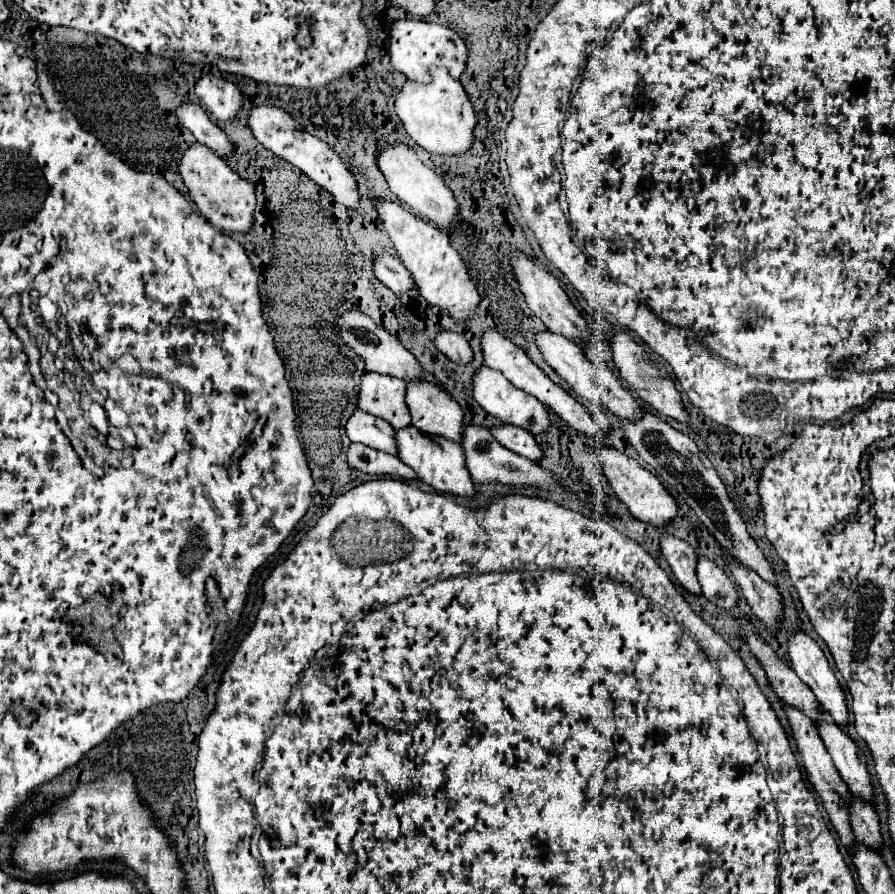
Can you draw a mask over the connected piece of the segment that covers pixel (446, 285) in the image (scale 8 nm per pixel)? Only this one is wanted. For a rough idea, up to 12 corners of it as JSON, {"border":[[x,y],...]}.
{"border":[[372,200],[422,298],[452,318],[478,308],[446,234]]}

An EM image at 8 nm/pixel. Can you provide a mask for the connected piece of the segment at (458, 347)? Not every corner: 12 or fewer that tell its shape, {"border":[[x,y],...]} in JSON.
{"border":[[440,330],[434,344],[452,362],[472,360],[462,334]]}

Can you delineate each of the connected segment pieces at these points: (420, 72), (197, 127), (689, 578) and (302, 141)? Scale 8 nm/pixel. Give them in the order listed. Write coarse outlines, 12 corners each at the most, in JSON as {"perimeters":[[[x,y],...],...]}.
{"perimeters":[[[424,20],[390,22],[392,66],[428,82],[428,68],[460,78],[464,40]],[[194,102],[180,104],[178,122],[218,156],[234,148]],[[672,534],[660,548],[676,580],[700,594],[694,548]],[[252,106],[254,138],[344,206],[360,196],[326,142],[276,106]]]}

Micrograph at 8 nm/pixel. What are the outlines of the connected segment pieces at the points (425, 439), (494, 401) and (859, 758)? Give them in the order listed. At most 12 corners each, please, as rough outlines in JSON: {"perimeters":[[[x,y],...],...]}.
{"perimeters":[[[396,428],[398,458],[436,492],[476,492],[458,442]],[[502,372],[472,376],[474,400],[504,424],[548,428],[546,406]],[[818,708],[818,734],[850,792],[870,802],[864,756],[832,714]]]}

